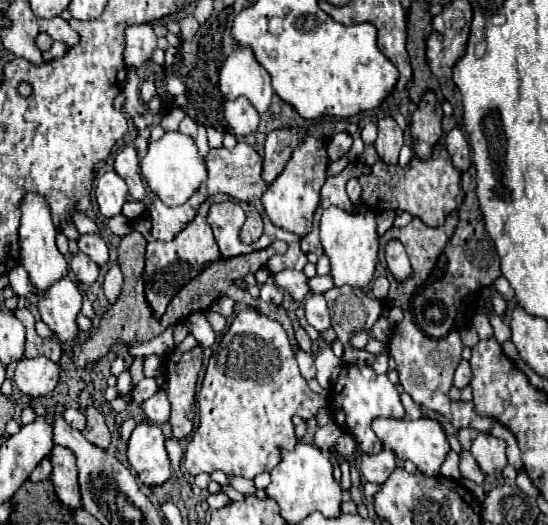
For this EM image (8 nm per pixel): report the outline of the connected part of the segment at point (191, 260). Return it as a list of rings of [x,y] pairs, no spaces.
[[[205,202],[195,220],[189,222],[183,232],[179,232],[171,242],[159,242],[151,236],[149,232],[149,220],[145,218],[139,218],[133,226],[137,232],[141,232],[145,238],[147,238],[147,264],[145,264],[145,274],[143,274],[143,280],[145,280],[145,295],[146,300],[151,304],[155,316],[161,316],[167,308],[167,304],[171,302],[171,298],[191,280],[195,278],[197,274],[201,274],[201,270],[205,270],[209,264],[221,260],[221,252],[219,252],[219,246],[215,242],[215,236],[213,236],[213,230],[207,222],[207,212],[209,212],[209,206],[211,202]]]

